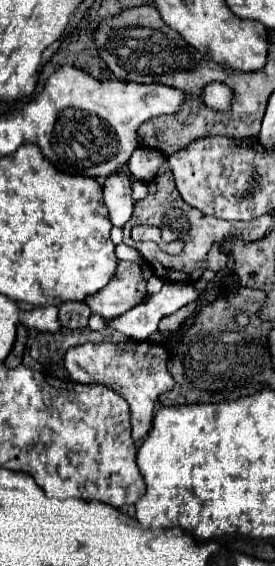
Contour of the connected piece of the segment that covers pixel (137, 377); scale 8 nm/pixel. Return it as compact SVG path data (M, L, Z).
M138 341L138 343L84 343L76 345L66 351L64 367L68 369L72 381L76 383L100 383L114 389L118 395L126 399L130 405L130 421L132 421L132 437L140 441L148 435L154 419L154 405L160 393L172 389L174 379L170 377L168 369L168 349L160 343L152 341Z

